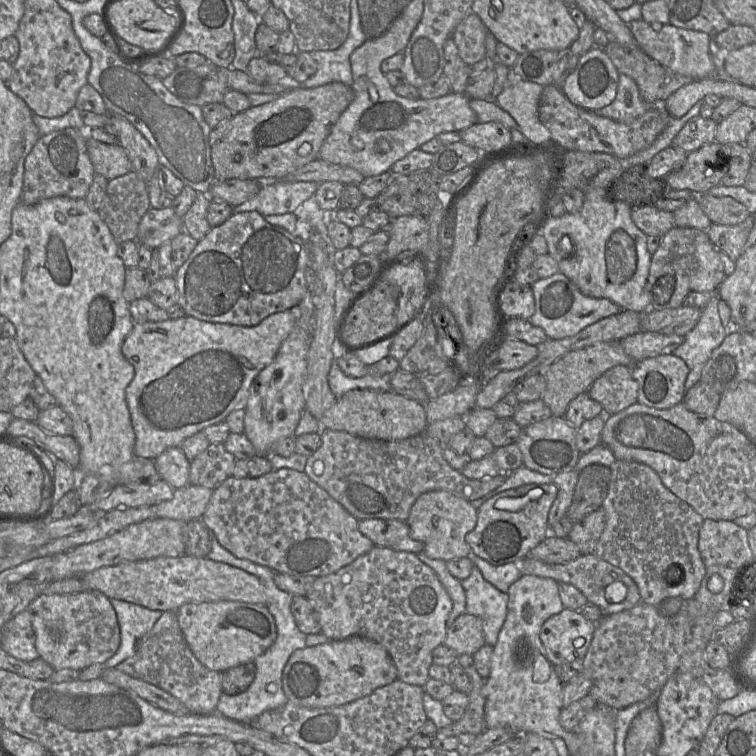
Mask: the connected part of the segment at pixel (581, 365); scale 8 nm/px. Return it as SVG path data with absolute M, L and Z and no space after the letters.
M619 341L598 342L582 349L570 351L544 372L546 390L542 400L553 416L564 416L569 403L579 394L588 391L592 383L605 371L616 365L632 366L634 361L624 352Z

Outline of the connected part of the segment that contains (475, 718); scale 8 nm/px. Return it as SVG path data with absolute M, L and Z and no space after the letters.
M460 654L457 656L456 663L465 670L471 680L468 707L460 720L438 729L436 738L458 737L462 733L479 735L487 729L485 720L486 698L484 696L485 679L477 672L472 655Z

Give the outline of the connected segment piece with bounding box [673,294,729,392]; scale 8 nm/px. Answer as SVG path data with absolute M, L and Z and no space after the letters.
M711 294L708 303L701 309L697 324L673 351L675 356L684 360L689 369L685 392L700 381L702 369L712 351L722 343L729 331L719 317L718 302L717 294Z

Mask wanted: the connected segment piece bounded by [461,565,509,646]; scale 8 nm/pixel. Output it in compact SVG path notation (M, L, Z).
M475 565L461 584L466 594L466 613L482 620L485 643L495 646L507 616L508 593L486 581Z

